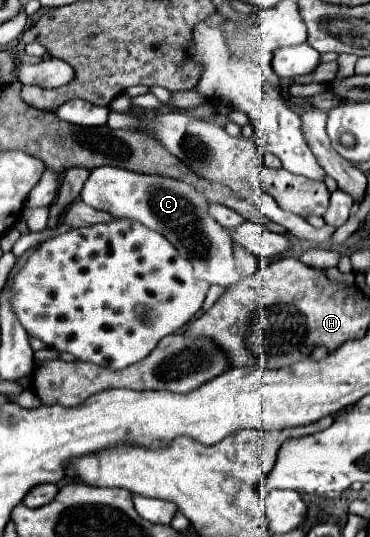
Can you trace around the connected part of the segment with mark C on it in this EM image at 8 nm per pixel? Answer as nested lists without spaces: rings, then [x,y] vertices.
[[[101,166],[91,170],[81,190],[81,200],[95,210],[111,212],[117,218],[139,220],[147,228],[163,234],[179,250],[179,254],[193,264],[197,278],[205,280],[207,284],[231,288],[243,280],[235,264],[233,242],[227,236],[227,230],[221,224],[215,224],[211,216],[207,216],[207,200],[185,182]]]

